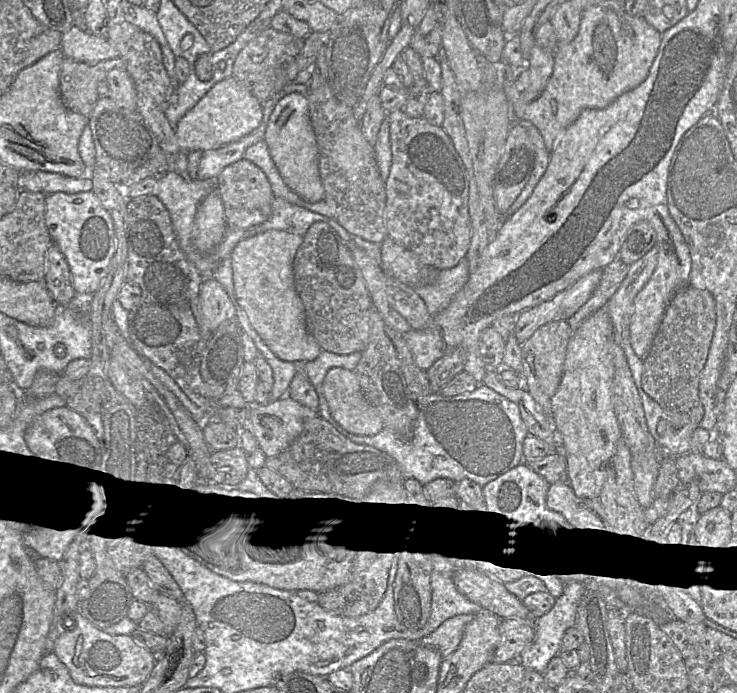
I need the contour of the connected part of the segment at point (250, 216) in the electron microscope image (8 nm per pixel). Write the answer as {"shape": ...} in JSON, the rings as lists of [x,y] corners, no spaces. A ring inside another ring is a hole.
{"shape":[[[242,158],[224,167],[217,176],[217,187],[226,216],[226,228],[248,229],[269,219],[275,198],[265,173],[251,161]]]}

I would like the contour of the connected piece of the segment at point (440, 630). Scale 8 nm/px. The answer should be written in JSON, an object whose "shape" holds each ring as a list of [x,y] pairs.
{"shape":[[[459,614],[445,620],[432,633],[422,637],[419,642],[437,650],[443,658],[450,656],[458,648],[465,626],[473,619],[473,614]]]}

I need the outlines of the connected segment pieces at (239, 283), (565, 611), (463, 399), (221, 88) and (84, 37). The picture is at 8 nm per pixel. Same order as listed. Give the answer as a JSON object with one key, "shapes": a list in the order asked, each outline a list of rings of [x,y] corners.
{"shapes":[[[[268,230],[241,240],[230,260],[236,302],[269,350],[282,361],[301,365],[314,360],[322,351],[308,332],[303,304],[295,290],[293,261],[302,236]]],[[[568,581],[565,592],[556,597],[553,607],[546,614],[533,619],[534,639],[520,654],[521,665],[527,670],[535,670],[544,674],[549,661],[559,655],[562,648],[562,638],[565,632],[575,625],[577,607],[588,586],[592,585]]],[[[481,383],[473,391],[455,396],[431,392],[422,398],[419,401],[413,437],[406,443],[399,443],[402,451],[396,457],[404,466],[406,479],[414,478],[422,485],[437,478],[447,478],[453,481],[469,479],[483,487],[523,462],[523,443],[527,435],[528,429],[519,406]]],[[[231,76],[217,82],[174,127],[182,151],[216,149],[255,130],[262,122],[262,104],[250,90]]],[[[75,26],[62,34],[61,50],[66,58],[89,65],[119,57],[107,36],[96,36]]]]}

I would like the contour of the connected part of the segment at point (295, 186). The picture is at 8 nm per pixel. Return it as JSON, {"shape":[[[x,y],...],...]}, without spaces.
{"shape":[[[293,92],[277,102],[269,118],[264,140],[284,183],[292,191],[310,203],[324,199],[324,188],[318,168],[317,144],[309,118],[307,95]]]}

